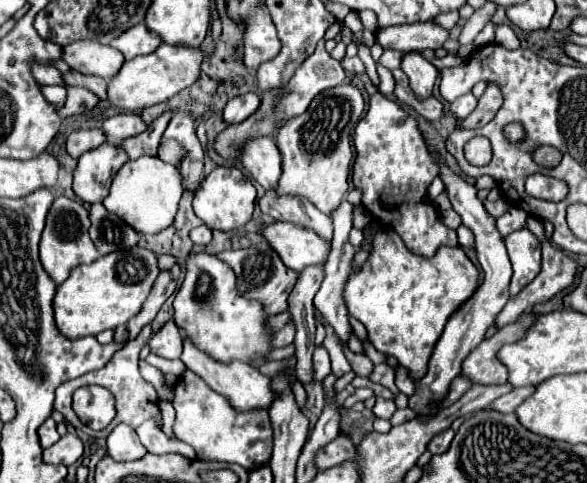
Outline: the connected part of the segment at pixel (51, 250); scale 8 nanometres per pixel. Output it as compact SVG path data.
M57 197L53 201L53 207L49 209L49 215L47 215L47 225L45 225L45 231L41 235L41 245L39 245L39 257L41 257L41 263L43 263L43 269L47 271L47 275L57 283L61 285L67 277L69 277L69 271L77 265L83 265L83 263L93 263L99 253L93 245L93 241L89 239L89 213L87 209L79 203L79 201L73 201L69 197Z

